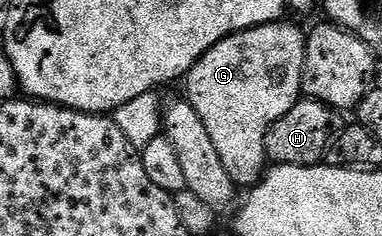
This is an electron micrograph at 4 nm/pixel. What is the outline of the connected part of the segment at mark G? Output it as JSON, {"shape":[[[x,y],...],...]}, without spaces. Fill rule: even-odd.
{"shape":[[[287,21],[270,22],[231,34],[225,40],[213,44],[213,48],[209,48],[209,52],[205,52],[205,56],[201,56],[201,60],[197,60],[197,64],[193,64],[193,68],[185,75],[186,101],[190,102],[197,116],[201,116],[201,124],[205,124],[205,129],[213,139],[213,148],[217,148],[217,156],[221,156],[221,164],[225,164],[225,172],[229,172],[239,188],[250,188],[263,177],[269,162],[265,148],[267,130],[274,122],[281,120],[289,108],[298,104],[303,94],[307,34]]]}

